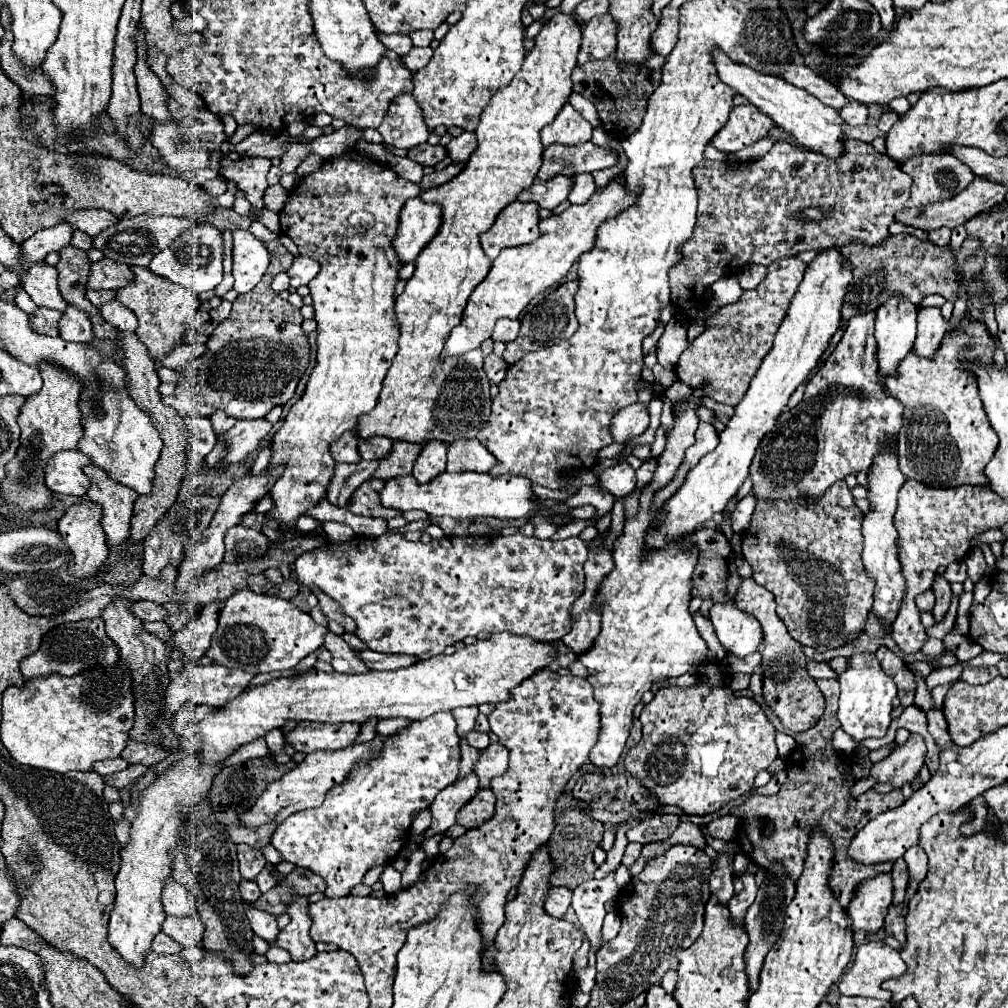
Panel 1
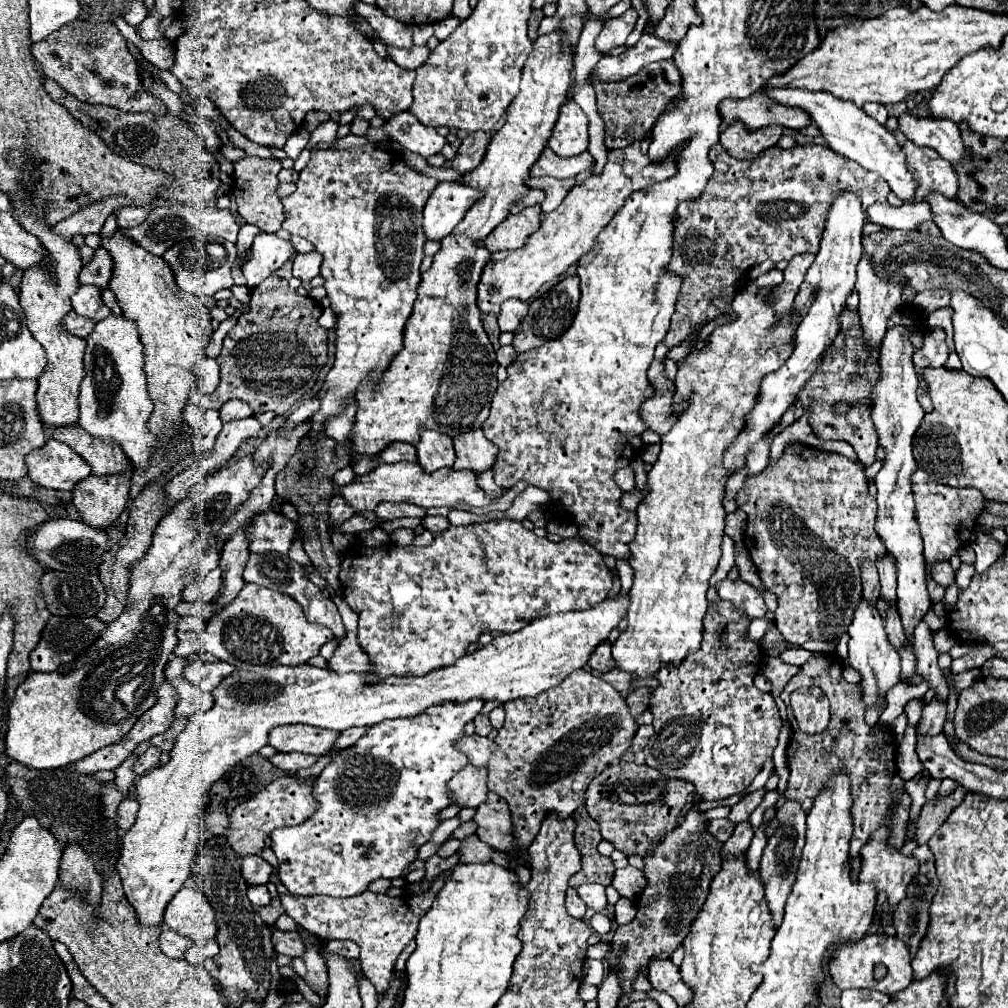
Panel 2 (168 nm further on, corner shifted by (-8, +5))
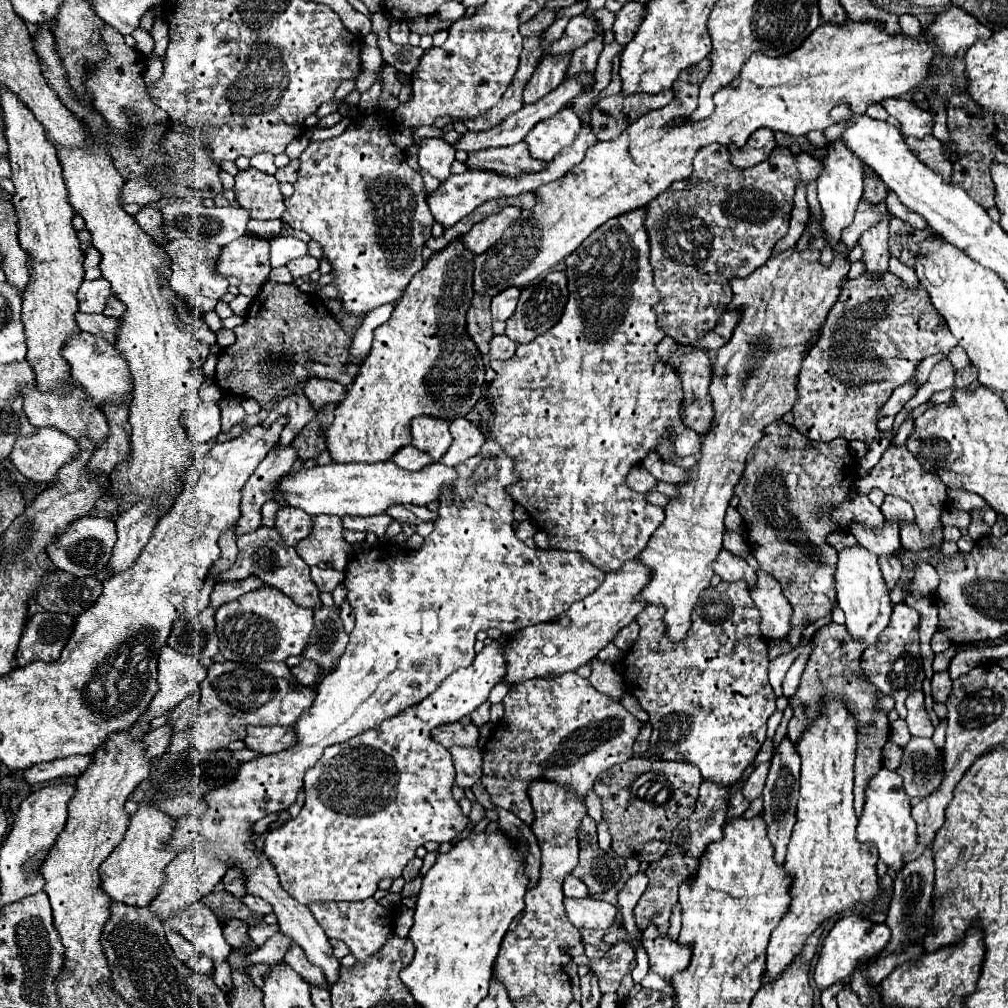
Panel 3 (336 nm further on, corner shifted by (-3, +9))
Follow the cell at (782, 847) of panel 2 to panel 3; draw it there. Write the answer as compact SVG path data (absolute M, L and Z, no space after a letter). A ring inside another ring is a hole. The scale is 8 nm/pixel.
M783 737L783 741L777 745L775 755L771 759L771 769L767 775L767 783L763 789L763 801L765 801L765 809L763 809L763 819L767 823L769 829L769 839L775 847L775 861L779 865L783 865L785 861L785 849L791 837L791 829L797 821L797 799L799 799L799 755L795 751L795 745L791 743L791 739Z

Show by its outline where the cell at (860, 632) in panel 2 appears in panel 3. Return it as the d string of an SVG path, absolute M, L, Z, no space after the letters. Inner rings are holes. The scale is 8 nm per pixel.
M859 543L837 553L839 561L835 571L835 591L837 603L845 611L845 625L857 641L863 641L865 645L875 645L879 633L889 625L889 617L893 611L889 601L889 589L879 569L877 557L873 553L867 553L867 549L863 549L863 545Z

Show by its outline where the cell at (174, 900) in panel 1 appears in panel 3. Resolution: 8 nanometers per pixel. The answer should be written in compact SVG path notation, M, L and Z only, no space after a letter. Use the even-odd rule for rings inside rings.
M193 903L185 911L167 919L167 923L177 933L187 937L195 945L197 953L207 955L213 961L211 979L229 997L233 991L233 979L231 979L233 969L227 965L227 957L231 953L231 947L225 941L221 923L215 919L211 909L201 903Z

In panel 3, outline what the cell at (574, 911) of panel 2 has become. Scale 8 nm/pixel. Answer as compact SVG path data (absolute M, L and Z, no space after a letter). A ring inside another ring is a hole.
M593 897L565 899L565 909L569 921L577 929L609 929L609 925L613 925L617 919L615 905Z

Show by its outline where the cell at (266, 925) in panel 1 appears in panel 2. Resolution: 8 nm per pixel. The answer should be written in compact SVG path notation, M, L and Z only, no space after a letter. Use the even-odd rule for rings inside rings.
M270 925L270 933L272 933L272 945L278 953L290 957L300 957L304 953L304 945L300 941L298 931L280 931L274 925Z

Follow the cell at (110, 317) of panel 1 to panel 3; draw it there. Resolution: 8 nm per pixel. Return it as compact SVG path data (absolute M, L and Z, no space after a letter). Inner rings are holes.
M83 331L75 333L65 341L63 359L69 363L73 379L85 389L85 393L91 397L91 401L97 407L101 407L105 401L121 403L127 397L131 397L131 395L127 395L133 391L133 381L131 381L127 361L121 357L117 347L107 343L105 339L97 339L95 335L83 333Z

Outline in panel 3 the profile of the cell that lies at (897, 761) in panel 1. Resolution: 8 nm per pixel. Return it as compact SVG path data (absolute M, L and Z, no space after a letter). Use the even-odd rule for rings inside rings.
M939 671L939 673L935 673L935 675L933 675L933 679L931 679L933 699L943 703L943 701L949 697L951 685L953 685L953 681L951 681L951 677L949 677L949 673L947 673L947 671Z

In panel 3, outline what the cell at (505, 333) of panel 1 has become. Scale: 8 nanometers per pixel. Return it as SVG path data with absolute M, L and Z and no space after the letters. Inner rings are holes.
M511 287L511 289L503 289L503 293L497 293L491 301L491 313L493 319L499 321L507 321L507 317L513 315L515 305L519 301L519 287Z

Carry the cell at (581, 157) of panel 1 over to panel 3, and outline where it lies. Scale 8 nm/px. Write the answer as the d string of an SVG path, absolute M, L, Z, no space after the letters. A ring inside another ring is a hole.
M523 141L519 145L509 145L503 149L485 149L469 153L467 167L479 171L495 171L499 175L519 177L521 173L535 173L541 171L547 163L533 159L527 145Z

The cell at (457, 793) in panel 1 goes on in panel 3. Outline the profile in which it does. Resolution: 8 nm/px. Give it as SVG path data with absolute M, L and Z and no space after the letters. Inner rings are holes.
M451 747L449 749L453 757L453 767L457 773L457 783L461 789L473 787L479 777L481 777L481 763L483 763L483 753L479 747Z

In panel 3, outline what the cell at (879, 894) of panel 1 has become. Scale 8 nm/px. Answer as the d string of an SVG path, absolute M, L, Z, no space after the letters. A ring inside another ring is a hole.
M881 769L867 783L865 805L859 817L859 825L857 825L857 839L863 843L865 841L875 843L875 847L879 849L879 857L885 861L885 865L893 869L901 869L903 855L917 847L917 825L911 817L911 801L907 793L903 791L901 777L895 771Z

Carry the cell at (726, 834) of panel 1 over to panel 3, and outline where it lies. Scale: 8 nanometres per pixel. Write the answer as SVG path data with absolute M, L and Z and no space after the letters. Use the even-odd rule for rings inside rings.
M759 763L759 765L755 767L755 771L751 773L751 777L745 781L745 785L743 785L743 795L745 795L749 801L761 797L763 785L765 785L765 779L767 779L767 773L769 773L769 763Z

